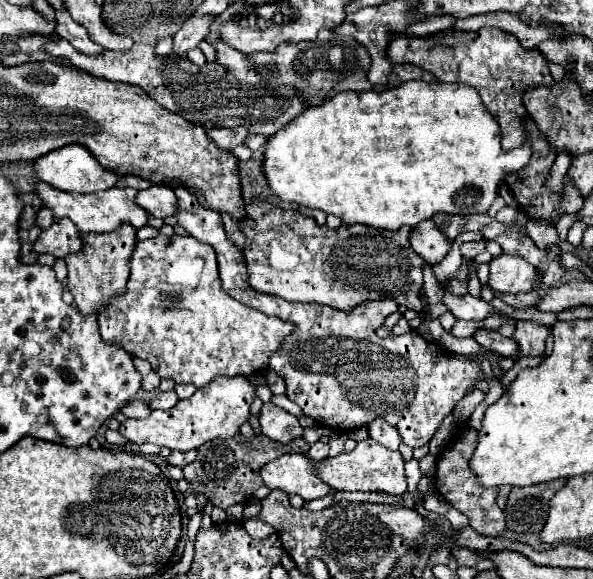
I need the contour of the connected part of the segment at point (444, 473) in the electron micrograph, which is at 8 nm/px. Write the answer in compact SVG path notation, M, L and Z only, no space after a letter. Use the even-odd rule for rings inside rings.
M464 425L460 431L460 439L458 441L450 441L444 451L440 453L438 459L438 471L434 477L434 485L436 491L452 505L456 507L460 513L464 513L470 521L470 527L474 531L478 531L480 535L500 535L506 529L506 521L502 515L502 509L496 505L496 495L498 489L480 489L476 485L476 481L472 481L472 475L468 473L468 457L472 457L472 449L476 447L476 429L472 429L470 425Z

